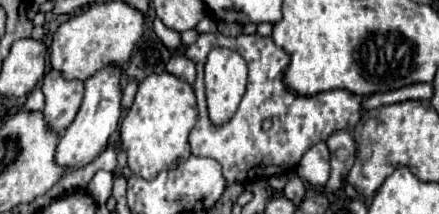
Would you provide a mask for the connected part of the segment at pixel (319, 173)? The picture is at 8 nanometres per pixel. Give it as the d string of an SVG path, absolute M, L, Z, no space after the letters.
M326 142L314 144L296 166L296 172L302 180L314 186L324 186L330 178L330 152Z

